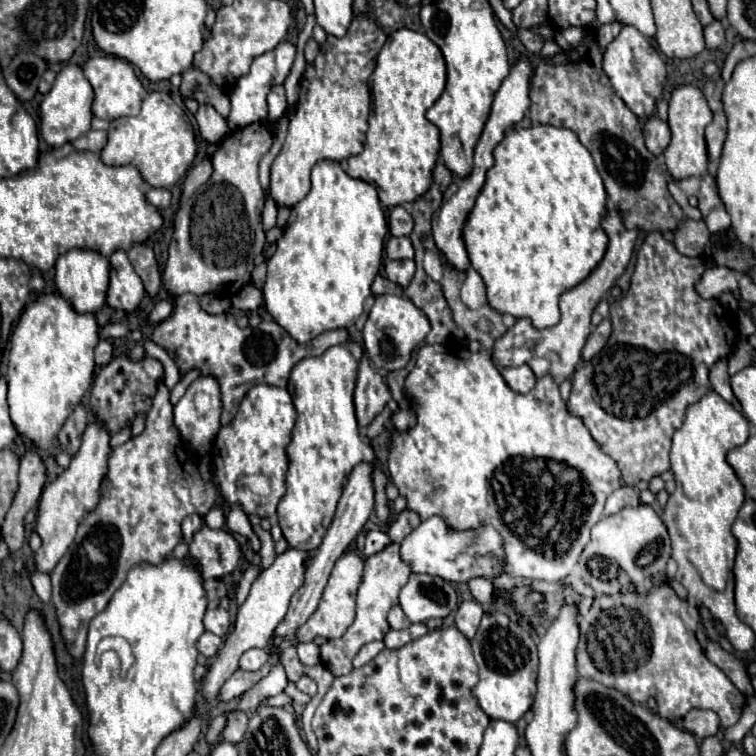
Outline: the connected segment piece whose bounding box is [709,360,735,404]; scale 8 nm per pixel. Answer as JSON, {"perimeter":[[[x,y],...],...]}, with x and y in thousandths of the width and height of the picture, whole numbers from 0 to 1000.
{"perimeter":[[[951,476],[951,481],[946,481],[938,492],[938,503],[940,503],[940,513],[964,534],[972,534],[972,521],[964,511],[964,495],[962,495],[962,476]]]}

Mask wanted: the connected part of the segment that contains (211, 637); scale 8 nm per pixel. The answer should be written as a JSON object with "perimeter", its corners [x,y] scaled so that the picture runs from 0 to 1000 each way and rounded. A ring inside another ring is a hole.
{"perimeter":[[[269,836],[266,844],[261,847],[261,860],[263,860],[271,870],[282,870],[282,868],[290,862],[292,852],[295,852],[295,847],[292,847],[290,841],[284,841],[284,839],[279,839],[279,836]]]}

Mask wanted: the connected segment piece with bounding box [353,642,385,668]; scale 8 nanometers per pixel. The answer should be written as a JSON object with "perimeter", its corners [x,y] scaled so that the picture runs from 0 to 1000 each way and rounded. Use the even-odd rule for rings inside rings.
{"perimeter":[[[491,849],[491,852],[483,852],[478,860],[475,860],[475,865],[470,868],[470,873],[467,873],[467,881],[470,884],[475,884],[475,881],[483,881],[485,876],[491,876],[504,860],[509,857],[509,852],[507,849]]]}

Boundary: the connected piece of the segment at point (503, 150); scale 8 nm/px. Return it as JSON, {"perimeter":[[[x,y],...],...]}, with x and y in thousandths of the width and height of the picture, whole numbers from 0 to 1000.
{"perimeter":[[[710,164],[673,172],[652,206],[655,217],[612,302],[623,352],[639,365],[652,410],[697,421],[705,434],[734,431],[739,392],[771,373],[803,328],[803,312],[784,310],[803,280],[798,238],[779,198],[750,169]]]}

